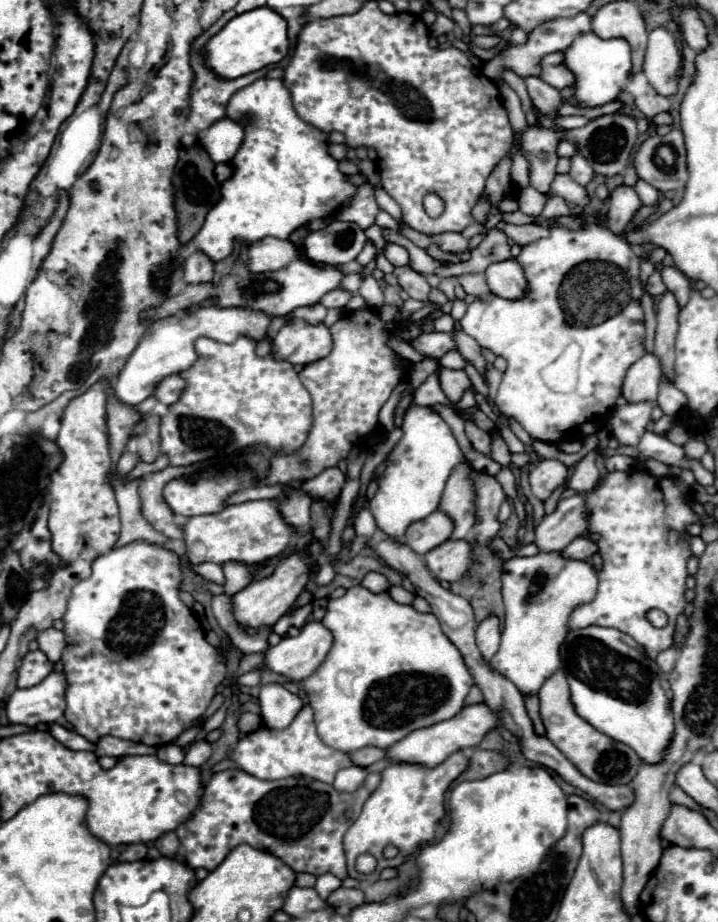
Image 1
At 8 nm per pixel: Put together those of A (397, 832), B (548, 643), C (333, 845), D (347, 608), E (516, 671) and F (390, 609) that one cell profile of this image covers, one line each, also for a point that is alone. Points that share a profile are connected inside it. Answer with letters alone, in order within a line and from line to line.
A
B E
C
D F

